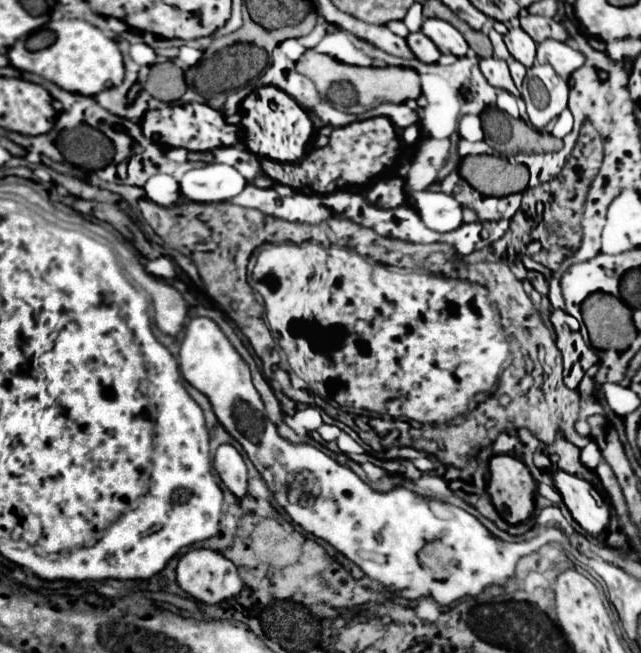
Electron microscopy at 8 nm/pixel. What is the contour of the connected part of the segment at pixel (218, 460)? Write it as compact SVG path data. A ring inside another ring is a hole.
M223 444L217 448L213 466L215 466L221 482L237 498L243 498L247 494L247 466L243 462L243 456L231 444Z

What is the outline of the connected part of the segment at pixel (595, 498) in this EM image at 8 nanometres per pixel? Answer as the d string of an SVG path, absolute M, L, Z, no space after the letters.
M561 470L553 474L553 482L573 520L593 538L601 536L609 524L609 506L603 504L597 490L587 480Z

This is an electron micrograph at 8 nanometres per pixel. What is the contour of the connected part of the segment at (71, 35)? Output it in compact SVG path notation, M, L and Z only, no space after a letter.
M49 20L45 26L45 30L51 30L55 34L55 42L47 48L41 48L41 72L33 72L39 74L47 80L51 80L53 84L57 84L59 88L73 92L73 94L83 94L83 96L95 96L97 92L105 90L105 88L113 88L117 84L121 84L123 80L123 56L117 48L117 42L113 42L111 38L107 38L99 28L91 26L85 20Z

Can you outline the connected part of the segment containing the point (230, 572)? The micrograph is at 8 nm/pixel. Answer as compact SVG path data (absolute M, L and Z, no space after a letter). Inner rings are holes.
M189 550L187 554L181 556L179 564L177 564L177 584L195 600L205 602L205 604L217 604L221 600L233 598L241 592L243 582L237 574L237 568L231 560L227 560L225 556L221 556L215 550Z

